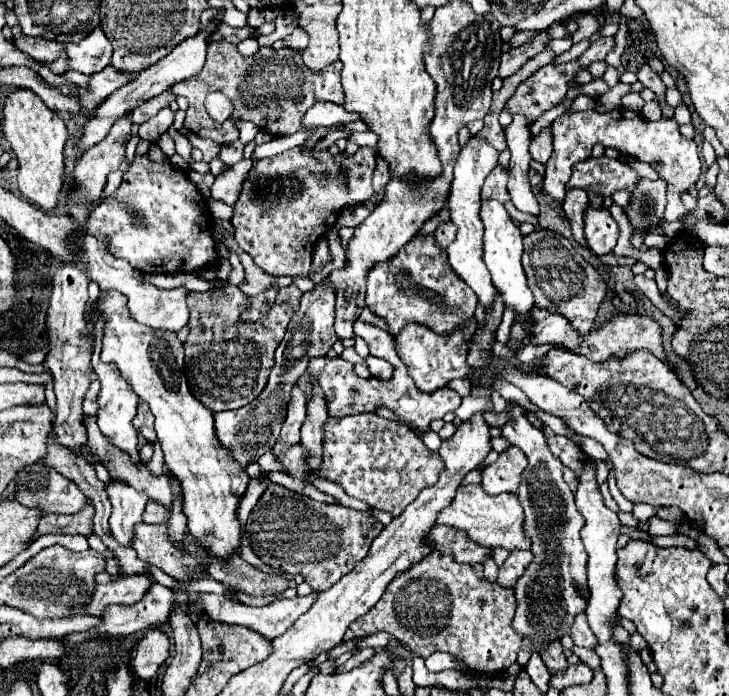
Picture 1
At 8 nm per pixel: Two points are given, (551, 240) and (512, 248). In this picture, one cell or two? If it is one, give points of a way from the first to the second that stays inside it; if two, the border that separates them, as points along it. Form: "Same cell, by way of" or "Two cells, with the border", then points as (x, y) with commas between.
Two cells, with the border (523, 237), (521, 262), (527, 277), (528, 287), (535, 299), (535, 307)

